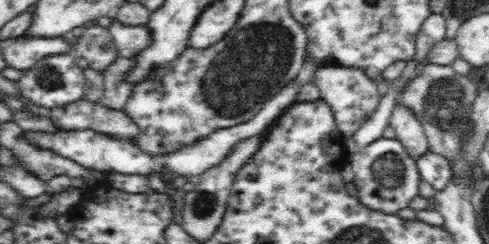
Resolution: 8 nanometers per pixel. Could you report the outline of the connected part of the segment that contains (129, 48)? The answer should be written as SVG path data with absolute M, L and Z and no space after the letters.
M117 17L112 18L108 30L112 35L116 50L119 56L124 58L134 58L138 56L148 44L152 44L152 35L145 26L134 26L132 24L122 24Z

